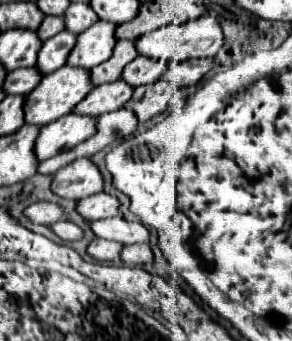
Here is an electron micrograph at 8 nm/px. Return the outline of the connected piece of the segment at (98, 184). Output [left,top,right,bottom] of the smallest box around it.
[53,159,103,201]

